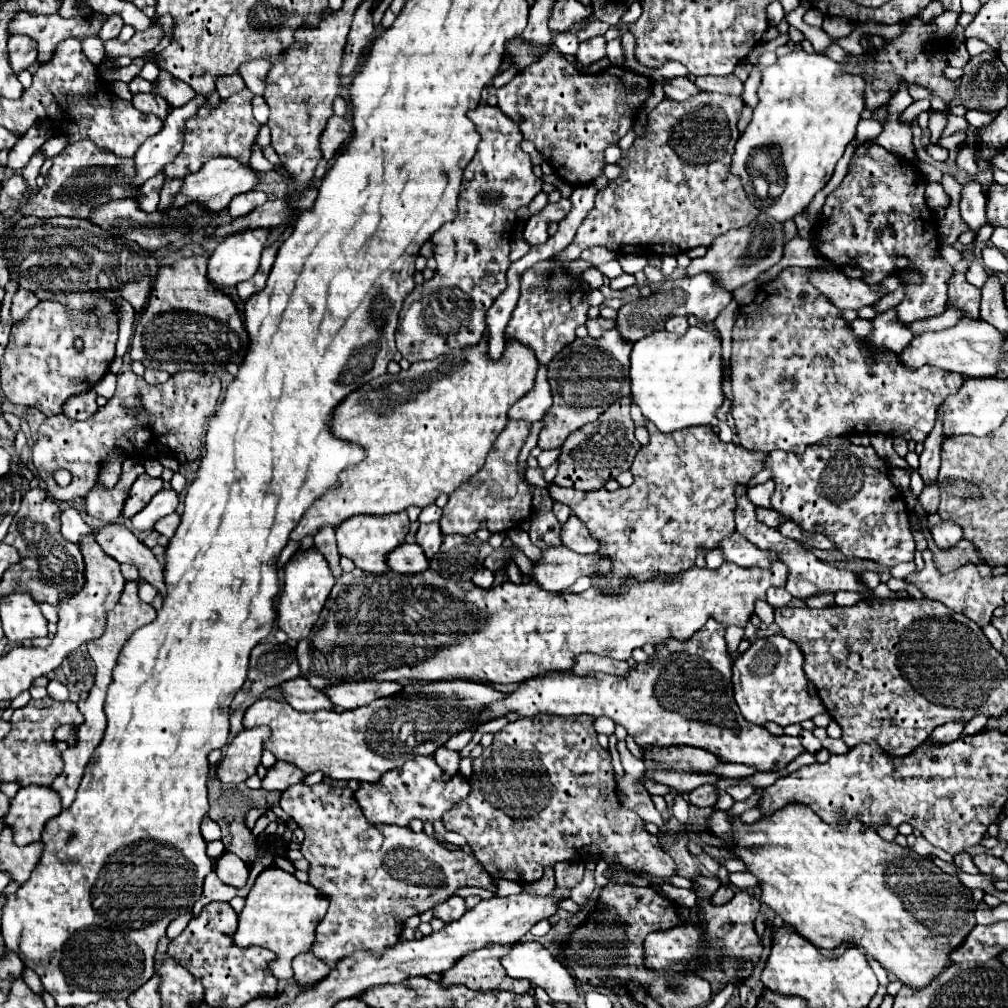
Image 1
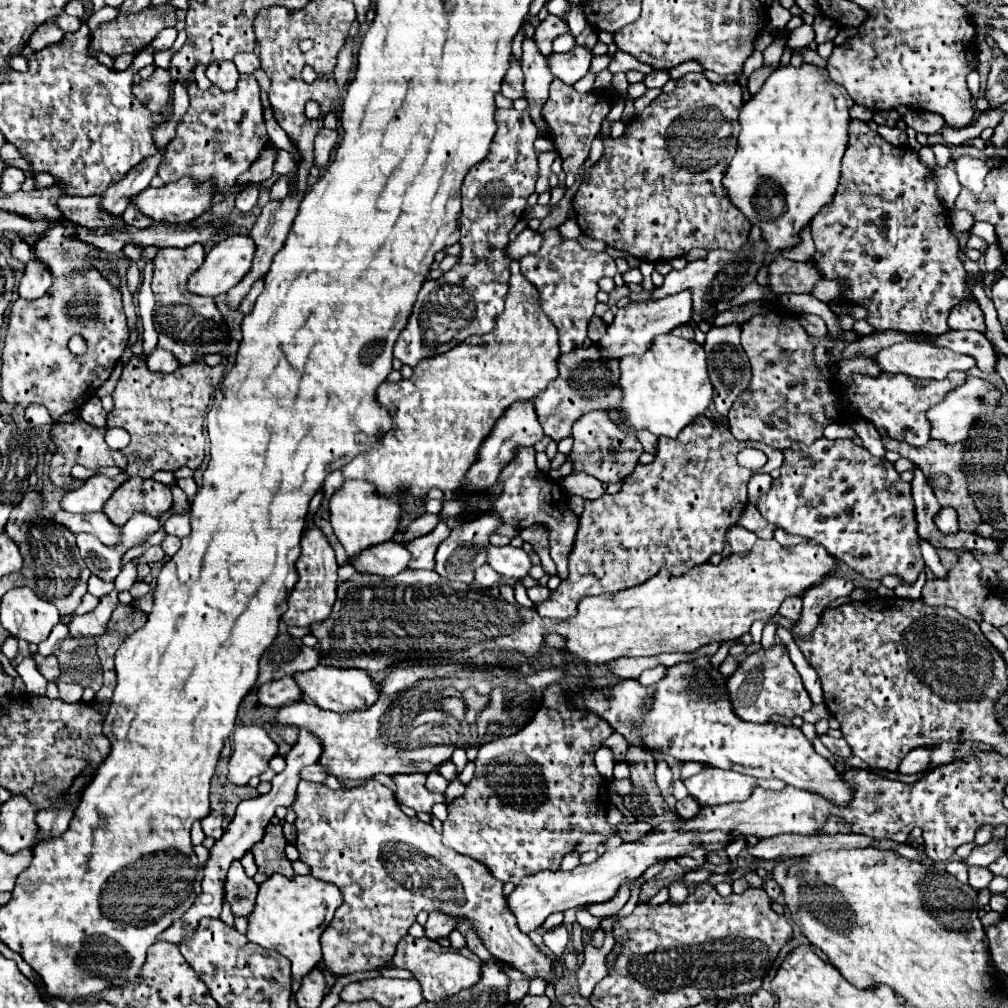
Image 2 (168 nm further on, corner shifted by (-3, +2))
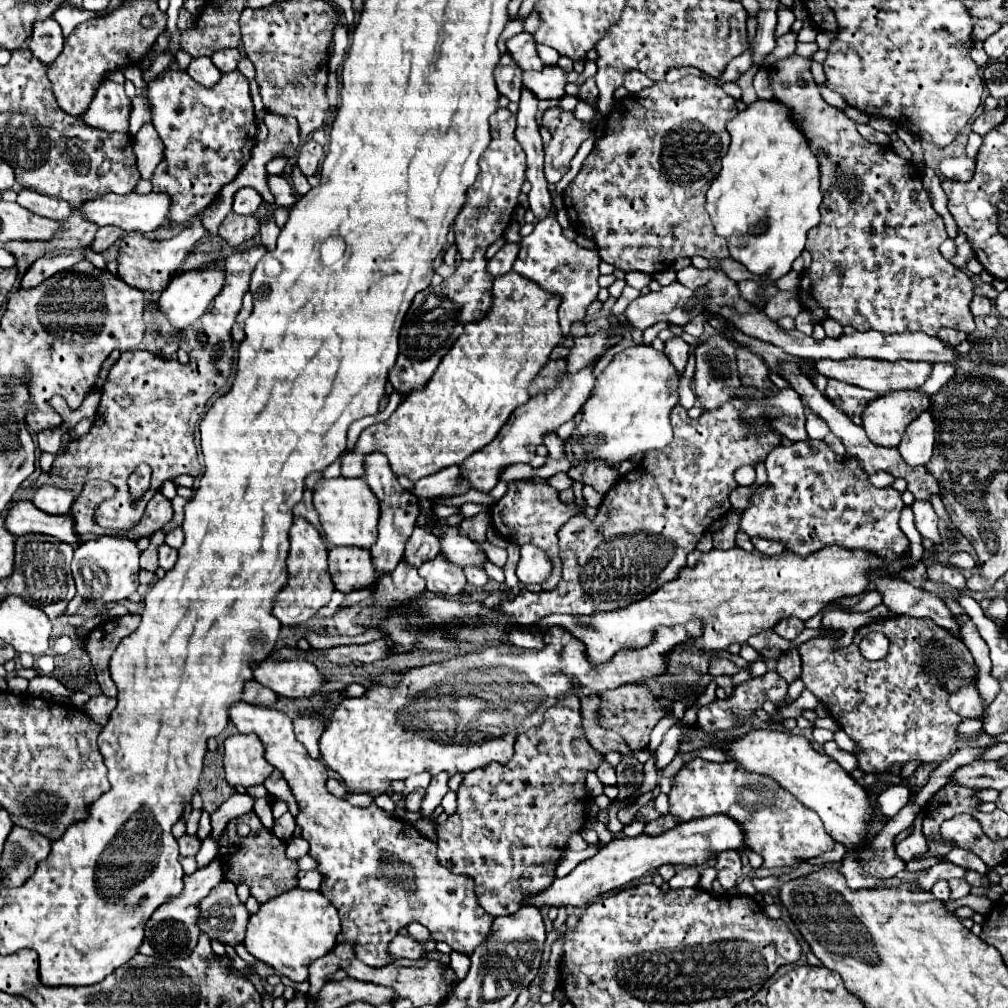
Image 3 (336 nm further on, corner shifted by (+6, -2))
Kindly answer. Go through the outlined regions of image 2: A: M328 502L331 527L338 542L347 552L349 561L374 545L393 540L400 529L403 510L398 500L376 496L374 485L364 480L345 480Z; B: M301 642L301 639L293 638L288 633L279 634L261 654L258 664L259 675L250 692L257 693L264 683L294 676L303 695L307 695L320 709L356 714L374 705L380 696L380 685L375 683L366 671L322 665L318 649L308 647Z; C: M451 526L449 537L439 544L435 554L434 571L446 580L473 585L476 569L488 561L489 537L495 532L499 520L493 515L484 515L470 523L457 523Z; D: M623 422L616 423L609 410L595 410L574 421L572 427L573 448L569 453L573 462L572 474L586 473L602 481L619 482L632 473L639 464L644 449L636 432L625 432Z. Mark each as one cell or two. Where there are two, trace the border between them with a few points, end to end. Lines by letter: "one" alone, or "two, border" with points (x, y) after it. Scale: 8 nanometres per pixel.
A: one
B: two, border (320, 664), (302, 672), (296, 672), (293, 675)
C: one
D: one

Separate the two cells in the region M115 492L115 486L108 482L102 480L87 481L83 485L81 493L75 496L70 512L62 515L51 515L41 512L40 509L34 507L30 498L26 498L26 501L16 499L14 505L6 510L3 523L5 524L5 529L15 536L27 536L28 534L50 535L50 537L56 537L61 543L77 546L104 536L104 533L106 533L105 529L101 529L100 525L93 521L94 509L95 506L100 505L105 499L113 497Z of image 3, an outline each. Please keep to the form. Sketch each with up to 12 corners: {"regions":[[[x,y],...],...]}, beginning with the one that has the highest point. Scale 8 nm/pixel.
{"regions":[[[84,483],[70,509],[78,545],[104,536],[94,509],[115,486]],[[30,498],[6,510],[15,536],[50,535],[78,545],[70,512],[41,512]]]}

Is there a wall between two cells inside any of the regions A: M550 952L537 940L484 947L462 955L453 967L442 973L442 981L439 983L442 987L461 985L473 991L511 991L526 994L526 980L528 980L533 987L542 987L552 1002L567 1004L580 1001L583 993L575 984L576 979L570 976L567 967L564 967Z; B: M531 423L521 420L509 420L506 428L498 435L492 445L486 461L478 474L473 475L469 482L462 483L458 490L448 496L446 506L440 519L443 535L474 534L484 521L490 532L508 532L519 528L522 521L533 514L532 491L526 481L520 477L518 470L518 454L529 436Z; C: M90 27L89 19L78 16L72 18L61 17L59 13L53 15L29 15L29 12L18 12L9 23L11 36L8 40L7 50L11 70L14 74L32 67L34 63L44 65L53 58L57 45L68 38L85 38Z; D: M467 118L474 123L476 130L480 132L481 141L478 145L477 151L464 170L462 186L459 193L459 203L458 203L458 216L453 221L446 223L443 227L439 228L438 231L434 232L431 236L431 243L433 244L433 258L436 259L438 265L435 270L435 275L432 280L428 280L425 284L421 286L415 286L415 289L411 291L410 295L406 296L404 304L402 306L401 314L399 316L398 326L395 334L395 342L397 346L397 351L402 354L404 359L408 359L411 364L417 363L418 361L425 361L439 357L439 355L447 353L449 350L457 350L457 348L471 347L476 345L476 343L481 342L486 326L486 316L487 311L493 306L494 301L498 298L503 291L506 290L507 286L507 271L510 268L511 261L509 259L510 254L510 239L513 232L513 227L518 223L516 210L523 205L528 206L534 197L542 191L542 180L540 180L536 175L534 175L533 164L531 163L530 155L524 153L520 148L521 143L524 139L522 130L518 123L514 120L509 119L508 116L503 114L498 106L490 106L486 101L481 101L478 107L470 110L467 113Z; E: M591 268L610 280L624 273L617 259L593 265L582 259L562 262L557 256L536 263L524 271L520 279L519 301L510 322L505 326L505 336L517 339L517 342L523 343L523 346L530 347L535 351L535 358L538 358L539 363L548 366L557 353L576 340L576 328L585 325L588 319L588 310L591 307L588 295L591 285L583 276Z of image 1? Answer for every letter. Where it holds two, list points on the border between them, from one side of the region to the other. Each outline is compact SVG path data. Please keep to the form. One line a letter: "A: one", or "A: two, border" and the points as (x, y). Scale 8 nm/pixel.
A: two, border (511, 944), (500, 958), (500, 964), (511, 977), (527, 979)
B: one
C: two, border (11, 34), (23, 33), (34, 40), (37, 61)
D: one
E: one

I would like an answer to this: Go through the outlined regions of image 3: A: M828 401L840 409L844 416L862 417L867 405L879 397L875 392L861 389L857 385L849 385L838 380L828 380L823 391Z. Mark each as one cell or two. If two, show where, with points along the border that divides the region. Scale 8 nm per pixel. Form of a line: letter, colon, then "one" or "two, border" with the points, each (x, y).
A: one

